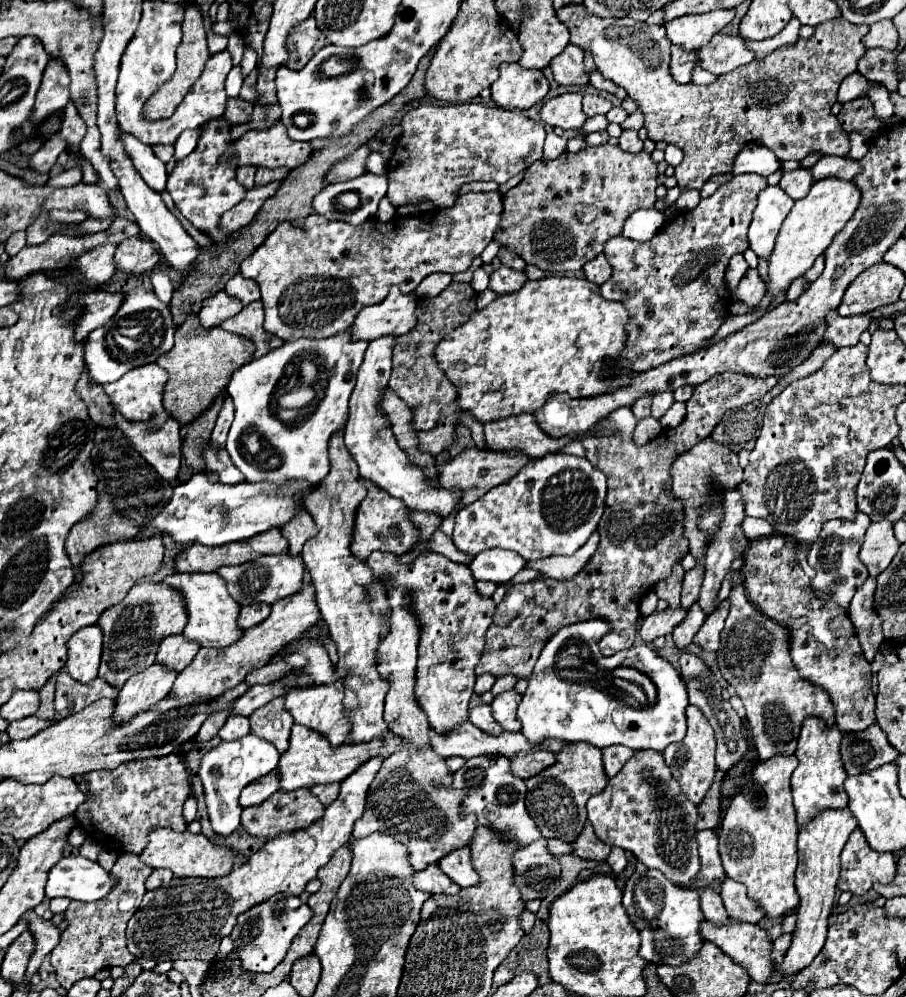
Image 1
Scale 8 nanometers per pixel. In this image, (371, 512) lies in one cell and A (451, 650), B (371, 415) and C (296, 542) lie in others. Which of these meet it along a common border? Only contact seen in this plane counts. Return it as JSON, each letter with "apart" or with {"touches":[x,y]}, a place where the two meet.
{"A":{"touches":[382,551]},"B":{"touches":[386,491]},"C":"apart"}

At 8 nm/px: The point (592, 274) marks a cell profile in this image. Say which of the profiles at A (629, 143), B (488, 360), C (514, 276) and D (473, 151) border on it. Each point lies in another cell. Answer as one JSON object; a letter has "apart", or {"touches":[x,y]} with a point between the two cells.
{"A":"apart","B":{"touches":[592,282]},"C":"apart","D":"apart"}

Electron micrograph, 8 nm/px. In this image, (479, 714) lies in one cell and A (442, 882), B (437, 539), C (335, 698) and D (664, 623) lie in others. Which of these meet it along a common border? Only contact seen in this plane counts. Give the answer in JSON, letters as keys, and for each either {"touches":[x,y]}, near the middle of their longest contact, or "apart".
{"A":"apart","B":"apart","C":"apart","D":"apart"}

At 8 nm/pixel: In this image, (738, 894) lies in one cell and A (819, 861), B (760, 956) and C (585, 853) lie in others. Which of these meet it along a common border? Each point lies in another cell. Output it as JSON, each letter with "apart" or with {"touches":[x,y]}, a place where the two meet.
{"A":"apart","B":{"touches":[742,921]},"C":"apart"}

